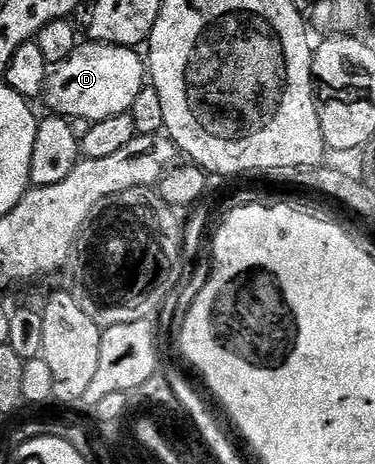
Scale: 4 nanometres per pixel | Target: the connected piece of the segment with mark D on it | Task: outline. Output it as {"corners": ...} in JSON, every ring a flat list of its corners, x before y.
{"corners":[[83,41,59,66,53,67,46,82,47,111,71,120,93,124,108,120,108,116,130,113,132,104,140,96,148,82,148,66,138,55,137,49,129,46,113,46,111,42]]}

